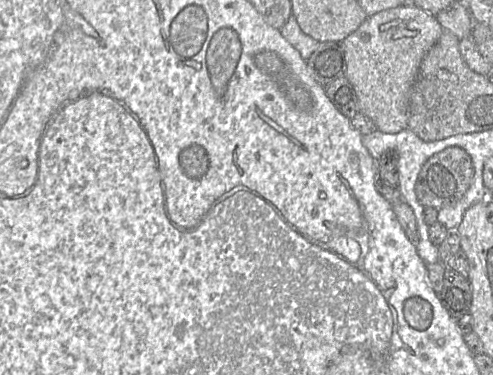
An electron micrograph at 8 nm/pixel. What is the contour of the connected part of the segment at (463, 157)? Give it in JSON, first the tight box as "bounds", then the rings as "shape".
{"bounds":[415,146,475,210],"shape":[[[450,146],[434,154],[422,165],[415,184],[415,194],[423,207],[440,210],[459,201],[470,187],[475,166],[470,154],[462,147]]]}

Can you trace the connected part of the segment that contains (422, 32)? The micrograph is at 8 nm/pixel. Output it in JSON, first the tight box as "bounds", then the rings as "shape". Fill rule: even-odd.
{"bounds":[343,6,443,133],"shape":[[[398,6],[367,17],[343,41],[345,77],[354,87],[359,113],[368,116],[384,133],[408,128],[409,102],[420,64],[438,41],[443,28],[436,17],[417,6]]]}

